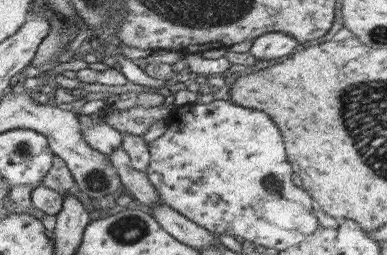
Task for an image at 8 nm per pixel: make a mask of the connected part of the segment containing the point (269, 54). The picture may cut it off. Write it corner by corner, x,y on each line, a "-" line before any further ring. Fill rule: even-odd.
270,32
256,38
252,41
248,52
255,60
260,60
262,63
280,60
282,56
288,56
296,46
294,40
290,40
286,34
280,34
280,32

